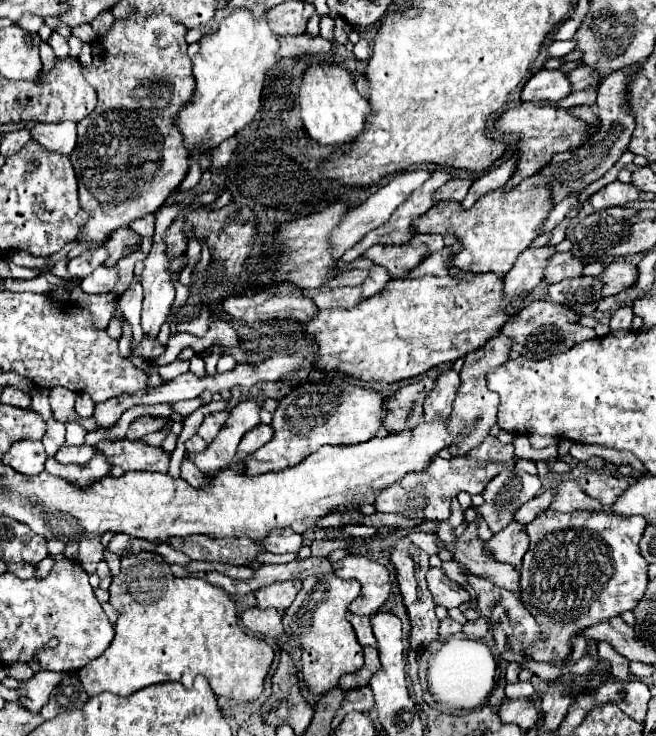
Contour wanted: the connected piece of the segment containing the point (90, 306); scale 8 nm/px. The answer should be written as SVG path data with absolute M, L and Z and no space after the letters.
M73 288L69 294L71 294L71 300L73 300L77 306L81 306L81 308L85 308L85 310L91 312L93 324L95 324L97 328L101 328L101 330L107 328L107 324L109 324L109 320L111 320L111 316L113 316L113 312L115 312L117 307L116 294L85 294L85 292L81 292L79 288Z

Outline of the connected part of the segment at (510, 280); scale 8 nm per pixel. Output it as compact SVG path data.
M539 246L527 248L515 262L515 266L505 276L505 292L507 296L519 296L531 292L541 280L545 272L545 260L553 256L555 246Z

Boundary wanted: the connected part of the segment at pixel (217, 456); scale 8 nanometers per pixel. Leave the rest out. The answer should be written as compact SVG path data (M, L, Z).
M255 400L239 402L231 410L231 418L227 420L227 424L217 434L217 440L213 440L213 444L209 444L209 448L205 452L189 454L189 458L203 472L215 472L215 470L227 468L235 456L235 450L237 450L237 444L241 442L241 438L261 422L259 412L261 412L261 408Z

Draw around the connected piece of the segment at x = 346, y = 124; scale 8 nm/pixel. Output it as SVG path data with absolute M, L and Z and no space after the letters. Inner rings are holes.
M311 66L303 76L299 104L305 132L323 146L353 142L363 132L371 112L371 104L357 92L353 78L341 66Z

